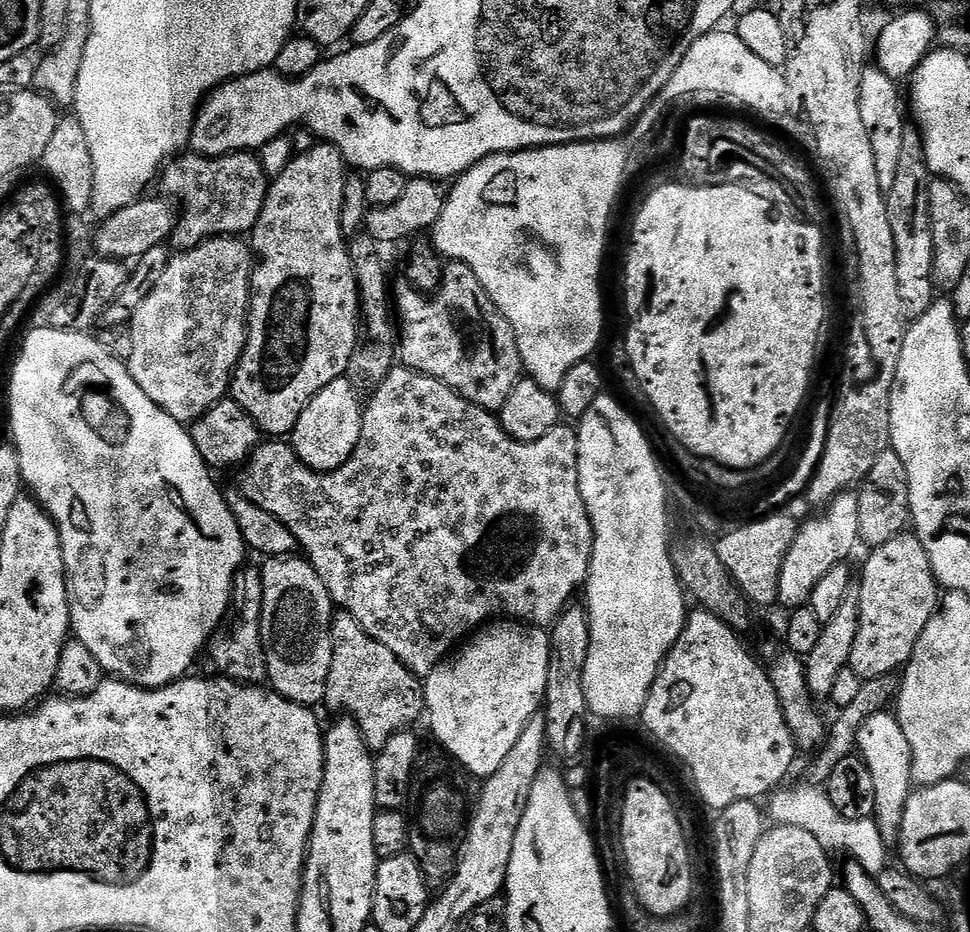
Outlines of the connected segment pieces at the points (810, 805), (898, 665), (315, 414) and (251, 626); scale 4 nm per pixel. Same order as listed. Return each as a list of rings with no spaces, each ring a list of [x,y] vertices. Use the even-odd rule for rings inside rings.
[[[811,782],[803,783],[796,784],[793,788],[788,788],[789,786],[781,787],[767,801],[767,803],[769,802],[769,804],[766,804],[767,815],[771,819],[773,816],[773,821],[776,824],[790,824],[804,830],[810,830],[814,834],[814,838],[822,841],[825,848],[833,853],[849,852],[852,855],[851,859],[859,862],[865,869],[874,874],[883,873],[886,868],[886,865],[884,865],[883,836],[885,833],[877,821],[875,819],[847,820],[845,816],[838,814],[838,810],[834,810],[834,802],[830,802],[828,793],[823,787]]]
[[[915,531],[900,532],[890,542],[882,542],[871,549],[868,561],[864,564],[864,577],[859,577],[858,603],[860,605],[860,625],[854,638],[854,650],[848,659],[849,665],[860,676],[861,681],[877,680],[879,676],[892,676],[899,673],[908,659],[914,654],[914,646],[918,646],[918,638],[922,638],[922,630],[926,630],[926,622],[940,607],[942,585],[936,579],[932,562],[926,552],[926,546],[916,536]]]
[[[340,377],[330,382],[329,386],[324,387],[314,399],[309,400],[306,410],[302,412],[302,417],[298,418],[295,430],[290,434],[290,442],[300,459],[308,468],[316,472],[333,472],[340,468],[349,460],[357,443],[361,438],[362,422],[364,421],[364,404],[361,400],[359,389],[347,377]]]
[[[241,567],[232,584],[232,603],[230,611],[210,644],[220,657],[216,664],[223,675],[241,682],[260,682],[268,674],[268,653],[264,650],[260,619],[262,618],[262,594],[264,593],[264,574],[259,567]]]

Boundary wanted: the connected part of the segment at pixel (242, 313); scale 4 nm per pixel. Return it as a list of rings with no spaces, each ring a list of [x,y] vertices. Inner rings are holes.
[[[232,234],[214,236],[193,248],[177,251],[130,321],[134,351],[126,362],[128,372],[148,396],[178,421],[197,421],[229,395],[236,363],[244,353],[248,341],[254,253],[240,240],[243,239]]]

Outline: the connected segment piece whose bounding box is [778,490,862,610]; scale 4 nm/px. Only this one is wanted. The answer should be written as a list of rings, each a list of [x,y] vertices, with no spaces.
[[[849,490],[841,496],[832,499],[832,503],[823,509],[813,520],[804,520],[800,533],[796,536],[791,549],[786,556],[780,585],[778,600],[785,604],[788,610],[795,610],[801,605],[807,605],[814,594],[814,586],[834,570],[834,566],[845,563],[848,555],[861,543],[860,528],[861,497],[855,491]]]

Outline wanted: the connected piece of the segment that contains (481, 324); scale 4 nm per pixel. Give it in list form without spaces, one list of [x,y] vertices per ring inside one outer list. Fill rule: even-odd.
[[[452,262],[445,267],[444,280],[435,292],[421,292],[409,282],[395,285],[394,308],[398,313],[398,356],[407,367],[427,376],[438,378],[446,386],[466,397],[470,402],[489,410],[498,410],[510,398],[510,390],[522,378],[524,360],[520,357],[520,348],[512,324],[498,310],[490,298],[486,286],[475,269],[469,264]]]

